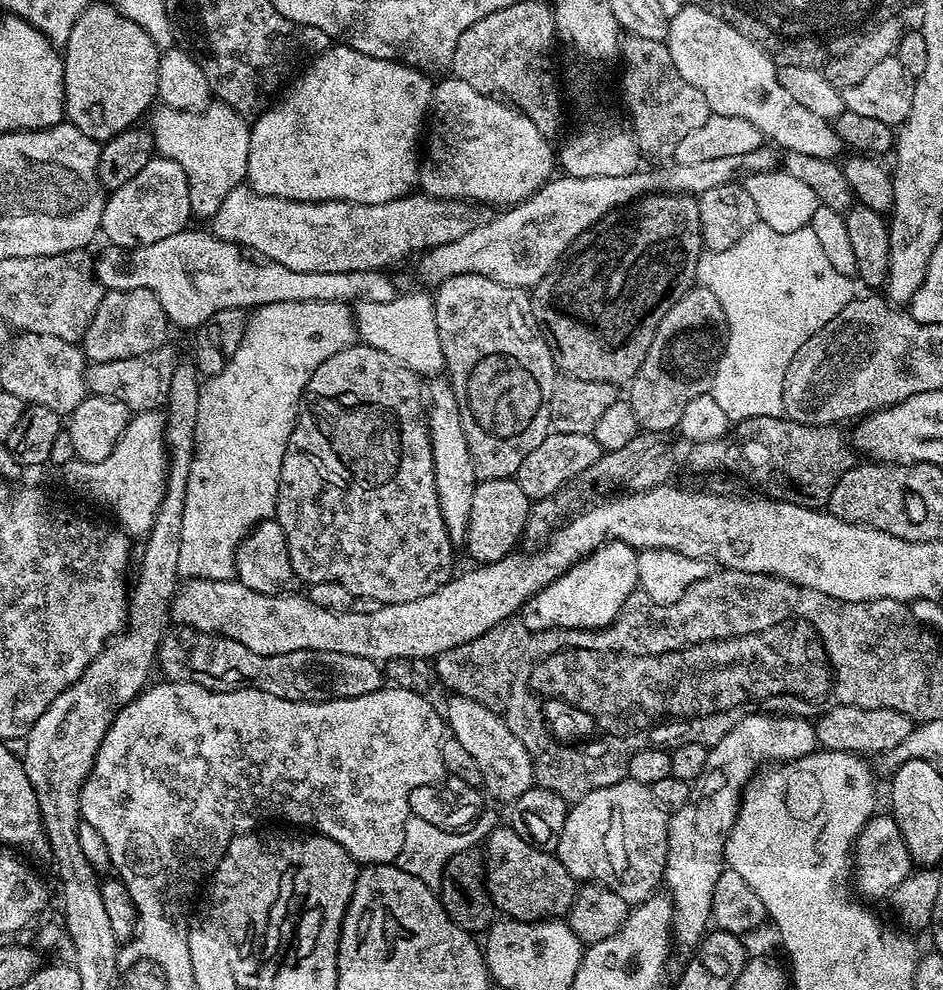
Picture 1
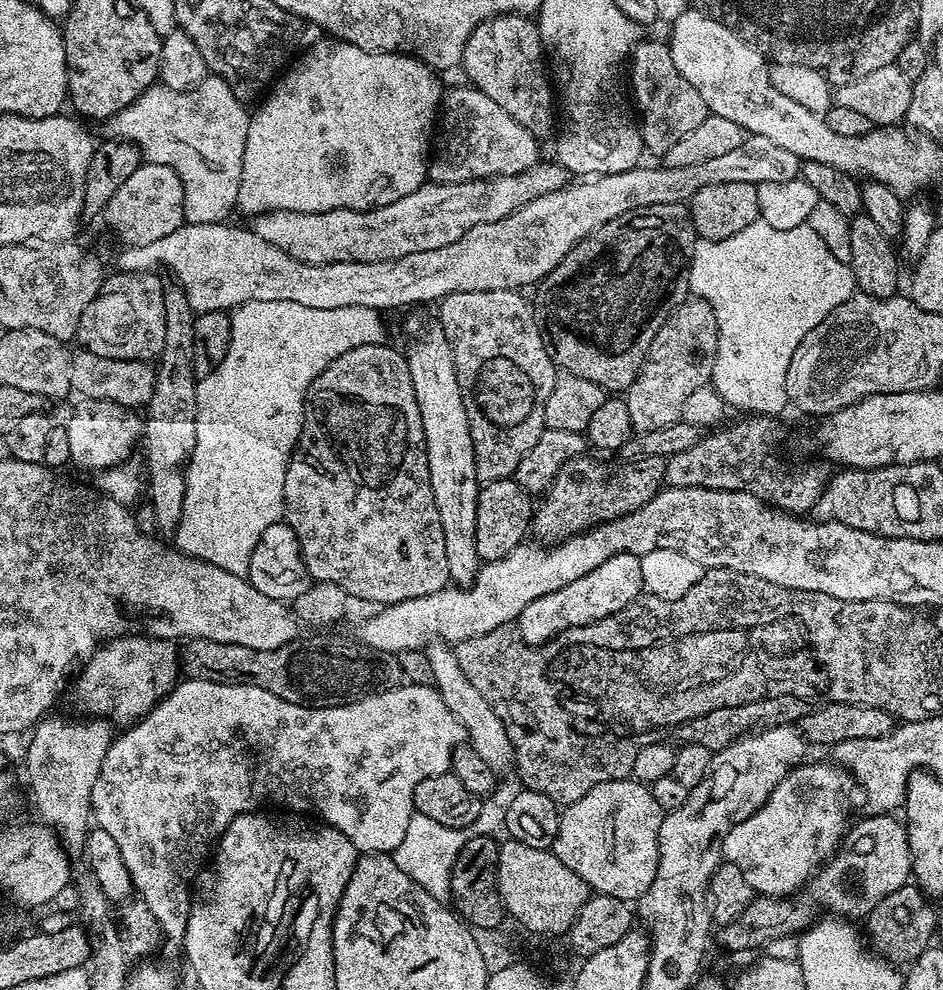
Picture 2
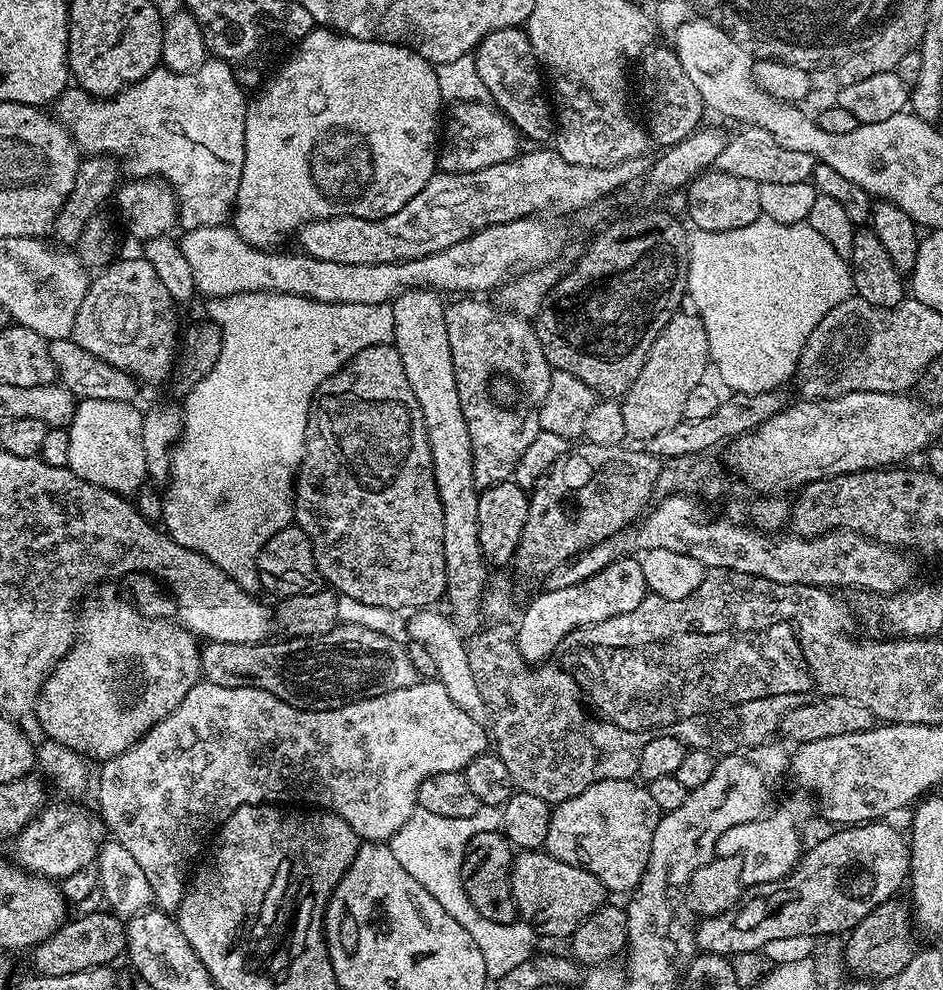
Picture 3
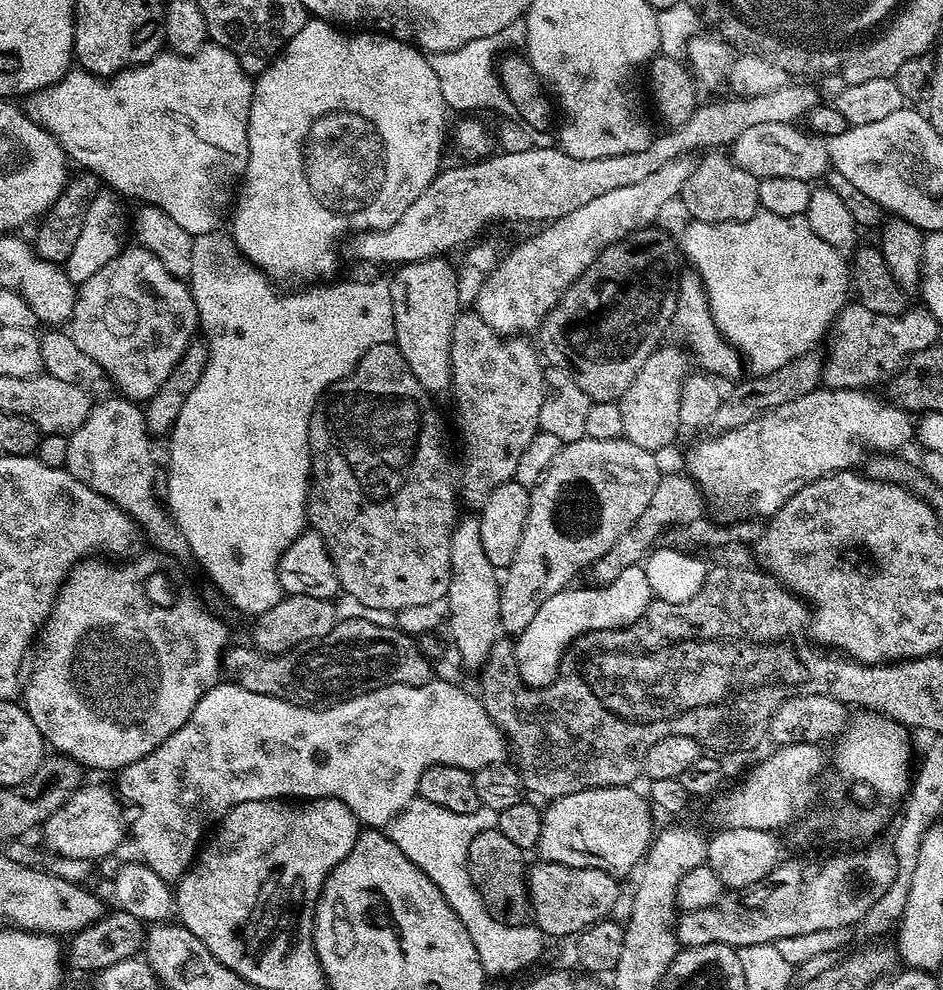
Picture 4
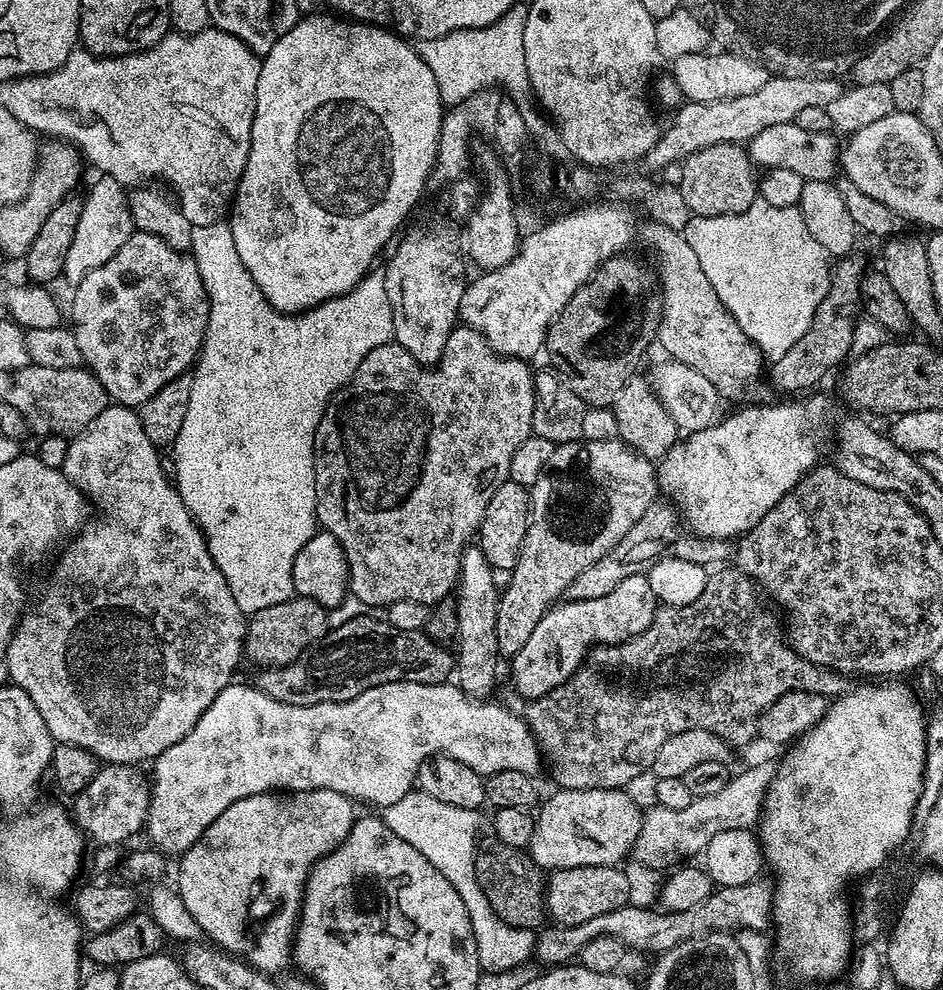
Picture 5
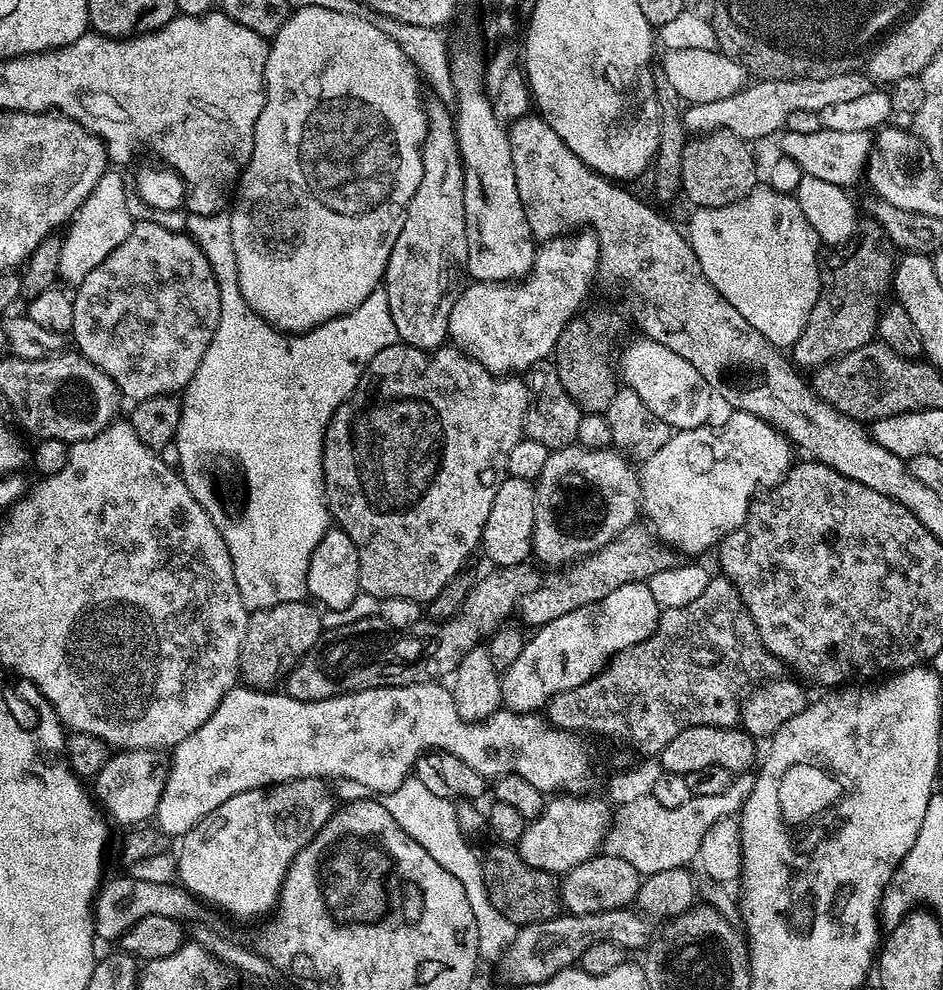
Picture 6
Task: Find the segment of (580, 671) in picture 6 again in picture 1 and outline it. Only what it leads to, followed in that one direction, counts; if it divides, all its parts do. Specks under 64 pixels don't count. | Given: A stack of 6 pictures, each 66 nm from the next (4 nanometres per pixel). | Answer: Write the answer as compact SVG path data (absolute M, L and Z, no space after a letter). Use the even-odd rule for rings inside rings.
M612 540L524 603L522 623L535 632L551 628L605 628L617 619L626 598L637 591L639 582L637 549Z

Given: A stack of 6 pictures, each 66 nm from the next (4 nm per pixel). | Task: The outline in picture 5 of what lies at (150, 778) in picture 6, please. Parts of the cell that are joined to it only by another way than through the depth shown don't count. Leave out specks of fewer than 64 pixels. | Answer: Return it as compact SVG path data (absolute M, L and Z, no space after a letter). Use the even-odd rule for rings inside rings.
M105 763L94 774L90 786L74 797L70 812L76 825L89 841L97 840L100 846L105 844L123 845L136 831L145 827L148 818L148 798L150 784L132 764Z

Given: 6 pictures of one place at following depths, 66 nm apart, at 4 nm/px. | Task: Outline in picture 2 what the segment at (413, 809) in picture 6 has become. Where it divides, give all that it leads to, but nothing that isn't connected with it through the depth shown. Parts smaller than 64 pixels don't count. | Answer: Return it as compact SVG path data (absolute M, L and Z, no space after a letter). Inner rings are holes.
M492 802L481 803L478 818L466 828L442 826L442 822L434 822L434 818L426 818L426 814L413 811L401 844L396 847L395 852L391 853L398 870L402 870L402 874L406 874L406 878L410 878L415 884L422 886L422 890L426 890L426 894L430 894L438 901L447 901L450 896L448 887L452 877L452 867L456 860L461 859L460 851L467 846L468 839L471 836L488 836L491 832L501 831L504 828L505 805L488 803Z

